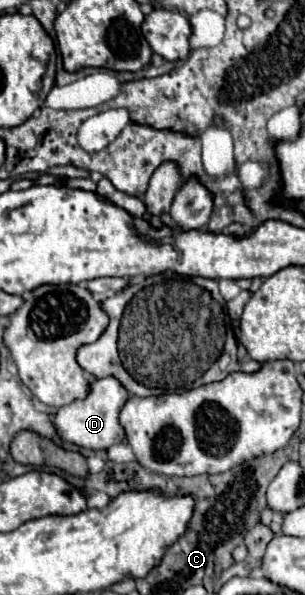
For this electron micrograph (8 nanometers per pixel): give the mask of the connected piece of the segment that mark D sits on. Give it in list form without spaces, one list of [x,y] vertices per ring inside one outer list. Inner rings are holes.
[[[104,377],[104,379],[96,379],[90,383],[90,393],[84,399],[72,401],[70,405],[60,407],[54,413],[54,429],[60,435],[62,441],[66,443],[74,443],[78,447],[84,449],[108,449],[120,441],[124,441],[124,429],[118,421],[118,413],[124,407],[124,403],[128,401],[128,391],[114,379],[114,377]]]

